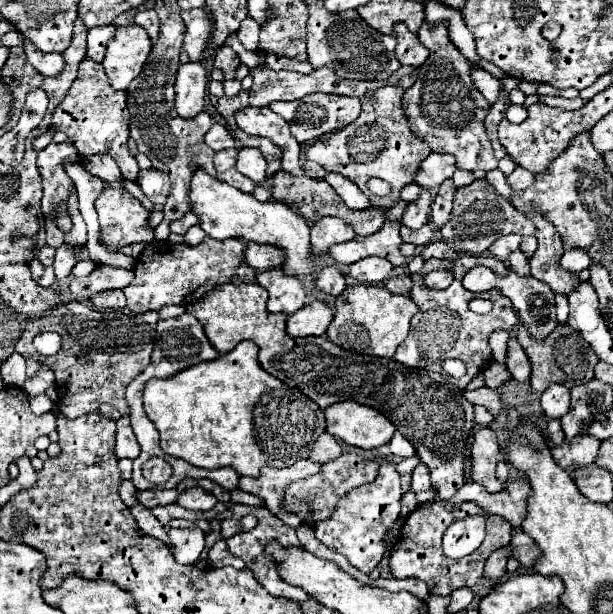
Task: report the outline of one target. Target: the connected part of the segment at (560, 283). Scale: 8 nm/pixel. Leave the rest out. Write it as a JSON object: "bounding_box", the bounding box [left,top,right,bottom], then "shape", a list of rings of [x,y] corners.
{"bounding_box":[530,216,578,296],"shape":[[[530,216],[530,218],[534,220],[534,224],[538,228],[538,232],[536,232],[538,250],[530,258],[532,276],[536,280],[548,284],[554,294],[568,296],[578,286],[578,276],[572,272],[566,272],[560,266],[560,258],[564,254],[562,240],[560,240],[556,228],[546,224],[546,220],[542,220],[542,216]]]}

